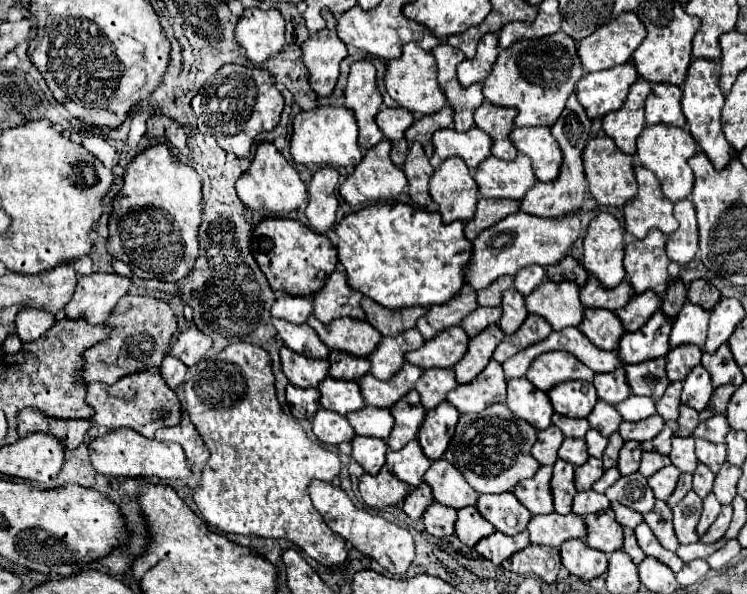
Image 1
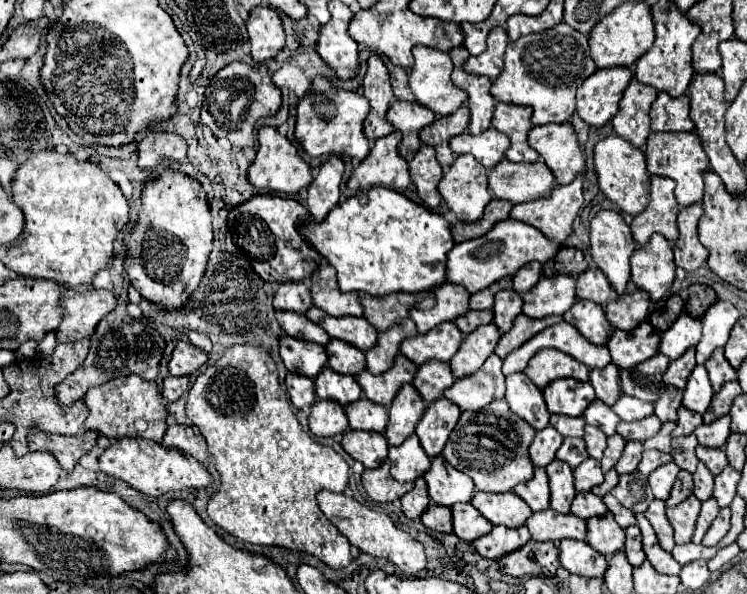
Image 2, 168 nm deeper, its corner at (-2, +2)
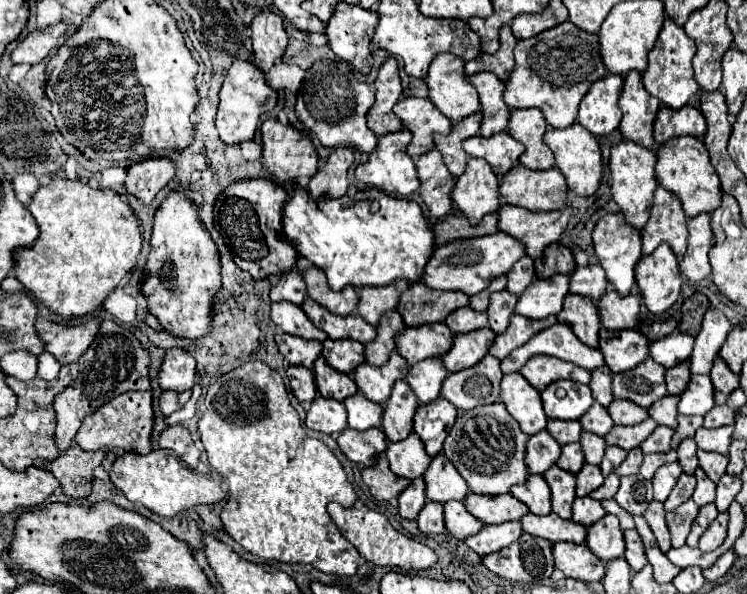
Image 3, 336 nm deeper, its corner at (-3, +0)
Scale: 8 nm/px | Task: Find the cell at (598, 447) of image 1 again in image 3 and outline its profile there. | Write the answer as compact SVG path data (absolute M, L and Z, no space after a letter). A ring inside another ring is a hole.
M583 431L581 433L581 447L583 447L583 453L585 453L585 461L591 463L591 465L599 465L601 459L603 459L603 453L605 453L605 439L601 439L599 435L595 433L589 433L589 431Z

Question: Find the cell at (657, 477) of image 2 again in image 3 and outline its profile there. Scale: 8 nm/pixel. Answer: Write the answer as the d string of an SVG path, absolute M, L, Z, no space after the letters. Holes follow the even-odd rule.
M669 463L669 465L663 465L651 479L653 483L653 491L655 491L655 499L657 501L665 501L667 495L671 493L671 489L675 487L679 475L681 475L681 467L677 463Z

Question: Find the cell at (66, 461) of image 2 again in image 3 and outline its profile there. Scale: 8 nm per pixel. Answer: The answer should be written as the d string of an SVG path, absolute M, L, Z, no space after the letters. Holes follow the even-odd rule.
M71 445L65 453L61 453L55 461L37 459L35 465L49 469L55 479L61 483L63 493L73 499L87 497L91 491L93 469L103 461L107 449L99 449L95 453L87 453L77 445Z

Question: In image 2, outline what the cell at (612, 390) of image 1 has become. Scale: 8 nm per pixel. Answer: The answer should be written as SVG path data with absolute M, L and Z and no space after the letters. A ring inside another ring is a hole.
M612 363L602 367L602 369L592 369L590 371L590 383L596 391L596 397L610 407L622 395L622 391L620 391L620 369L614 367Z

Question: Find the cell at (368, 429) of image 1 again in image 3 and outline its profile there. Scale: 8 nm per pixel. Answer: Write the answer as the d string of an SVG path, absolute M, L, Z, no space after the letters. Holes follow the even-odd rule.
M361 393L347 397L343 403L345 403L345 409L349 413L349 427L351 429L365 431L365 429L371 429L371 427L381 427L383 405L369 401Z

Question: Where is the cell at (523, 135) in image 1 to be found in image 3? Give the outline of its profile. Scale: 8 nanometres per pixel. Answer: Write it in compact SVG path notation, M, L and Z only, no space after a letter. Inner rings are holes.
M573 123L567 129L547 129L543 135L543 143L553 151L555 155L555 167L563 173L567 187L577 195L593 195L601 181L601 151L595 135L591 135L585 127L579 123Z

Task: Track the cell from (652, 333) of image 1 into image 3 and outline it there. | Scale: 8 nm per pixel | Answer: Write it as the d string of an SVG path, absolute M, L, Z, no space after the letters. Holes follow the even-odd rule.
M637 329L625 331L599 331L599 349L605 355L605 363L613 373L623 373L637 367L649 357L649 341Z

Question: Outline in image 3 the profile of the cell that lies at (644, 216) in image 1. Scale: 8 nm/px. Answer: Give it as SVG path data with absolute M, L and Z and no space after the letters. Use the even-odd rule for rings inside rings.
M661 185L655 191L651 217L647 225L641 229L643 241L643 255L655 251L659 243L669 243L677 257L681 257L687 249L687 227L685 227L685 213L679 205L679 199L663 189Z

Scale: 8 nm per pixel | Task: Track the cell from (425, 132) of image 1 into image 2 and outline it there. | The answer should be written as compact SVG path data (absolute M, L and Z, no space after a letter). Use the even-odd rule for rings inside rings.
M462 105L456 113L436 119L432 125L428 125L420 131L422 143L436 149L436 159L444 171L450 167L450 163L454 163L454 153L448 147L448 141L452 137L456 137L458 133L468 131L468 123L470 123L470 111L466 105Z

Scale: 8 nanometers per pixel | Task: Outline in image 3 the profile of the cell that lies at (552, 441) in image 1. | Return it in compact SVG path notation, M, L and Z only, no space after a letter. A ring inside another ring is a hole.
M547 431L535 433L535 437L529 439L525 453L525 463L529 467L529 473L543 475L551 465L555 465L559 453L561 453L561 445Z

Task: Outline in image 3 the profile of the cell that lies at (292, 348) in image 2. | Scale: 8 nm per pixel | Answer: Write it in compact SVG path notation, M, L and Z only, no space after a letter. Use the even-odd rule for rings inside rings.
M277 333L275 341L279 345L279 353L289 361L289 365L303 365L307 369L313 369L313 363L321 355L323 345L319 341L307 341L295 335Z

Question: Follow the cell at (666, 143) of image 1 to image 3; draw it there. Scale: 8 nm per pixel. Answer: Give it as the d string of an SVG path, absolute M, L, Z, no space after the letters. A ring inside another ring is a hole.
M675 137L667 143L663 143L657 149L657 165L655 165L655 177L659 185L675 193L683 205L683 211L689 217L695 217L699 213L713 213L721 203L721 185L719 177L709 161L709 153L701 139L697 137Z

